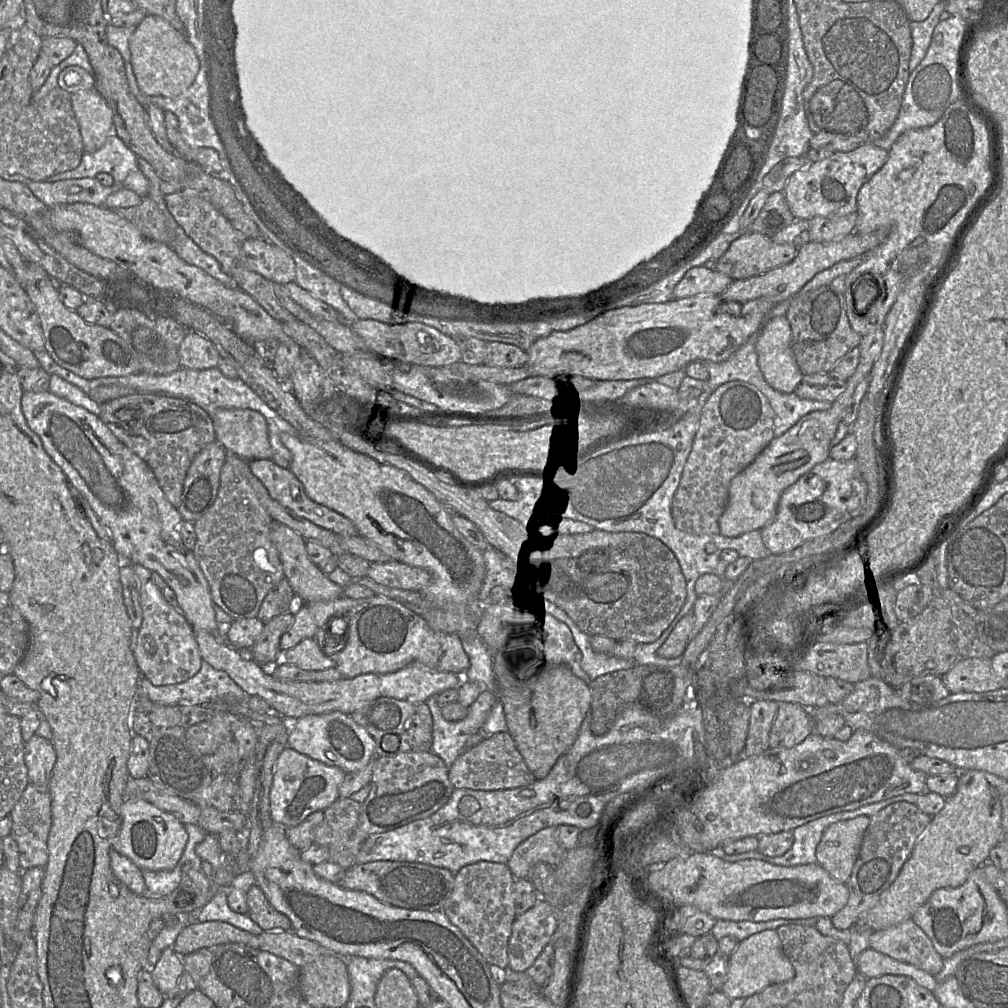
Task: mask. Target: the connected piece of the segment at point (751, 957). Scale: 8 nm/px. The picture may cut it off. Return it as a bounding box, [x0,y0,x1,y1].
[721,929,794,1000]

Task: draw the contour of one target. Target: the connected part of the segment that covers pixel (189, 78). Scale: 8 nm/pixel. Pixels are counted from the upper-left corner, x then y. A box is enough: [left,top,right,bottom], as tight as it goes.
[129,14,199,98]

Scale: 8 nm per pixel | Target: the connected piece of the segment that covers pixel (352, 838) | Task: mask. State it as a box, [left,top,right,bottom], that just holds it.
[314,798,366,870]

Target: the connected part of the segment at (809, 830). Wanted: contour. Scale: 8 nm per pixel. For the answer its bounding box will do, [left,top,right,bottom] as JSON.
[721,793,919,867]

